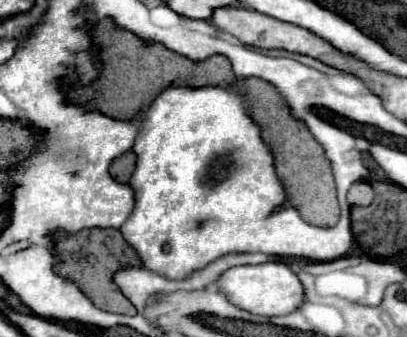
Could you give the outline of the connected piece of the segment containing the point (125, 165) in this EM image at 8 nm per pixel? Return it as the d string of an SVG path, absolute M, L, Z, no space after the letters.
M128 152L126 156L120 156L112 162L112 168L110 168L110 174L114 178L118 178L120 182L128 182L130 176L132 176L132 170L134 170L134 162L136 162L136 156L132 152Z

